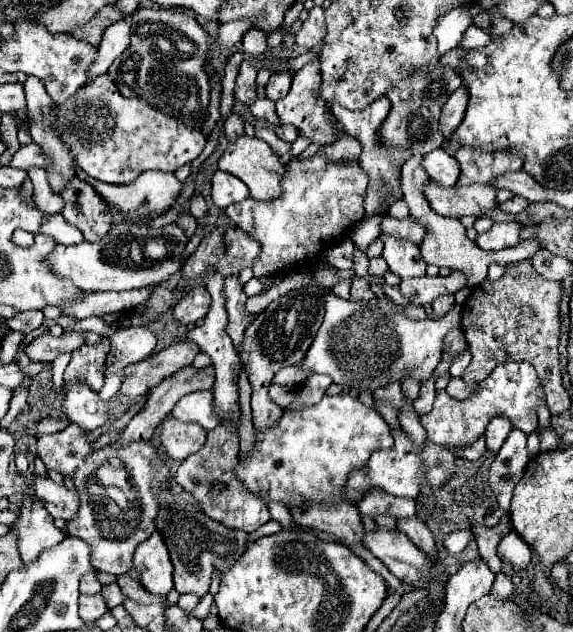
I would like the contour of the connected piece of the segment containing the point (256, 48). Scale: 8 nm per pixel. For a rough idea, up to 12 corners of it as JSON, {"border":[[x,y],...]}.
{"border":[[250,28],[242,38],[244,52],[260,56],[268,50],[266,34]]}

